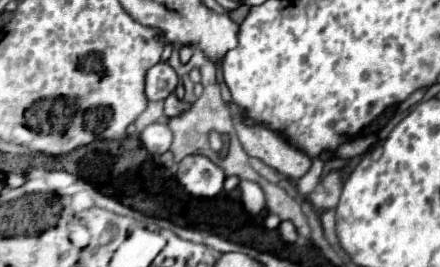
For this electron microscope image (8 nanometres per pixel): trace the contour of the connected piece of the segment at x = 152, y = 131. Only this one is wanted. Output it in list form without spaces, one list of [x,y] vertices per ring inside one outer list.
[[[152,123],[138,137],[142,139],[144,147],[152,155],[166,153],[170,149],[170,143],[172,143],[172,135],[170,135],[170,129],[166,127],[166,123]]]

